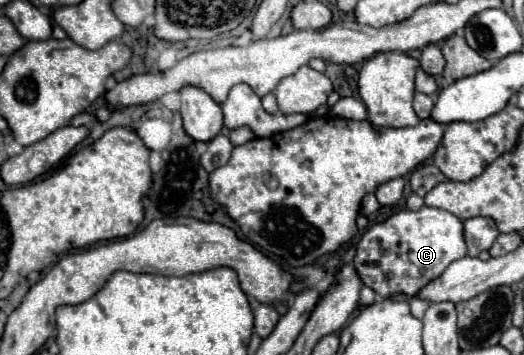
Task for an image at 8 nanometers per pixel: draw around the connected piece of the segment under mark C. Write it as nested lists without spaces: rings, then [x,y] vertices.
[[[422,206],[420,210],[400,210],[396,214],[392,214],[390,218],[386,218],[384,222],[378,222],[374,226],[370,226],[364,236],[358,242],[358,252],[354,258],[354,266],[362,278],[362,282],[366,286],[370,286],[378,298],[386,298],[392,294],[406,294],[406,296],[416,296],[428,282],[432,282],[434,278],[438,278],[446,266],[454,260],[460,260],[468,254],[466,250],[466,242],[464,242],[464,234],[462,234],[462,222],[440,208],[430,208],[430,206]]]

